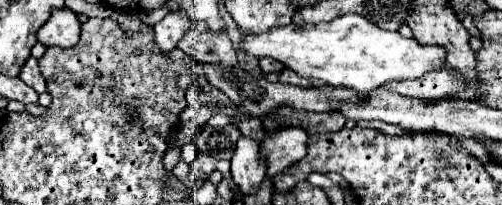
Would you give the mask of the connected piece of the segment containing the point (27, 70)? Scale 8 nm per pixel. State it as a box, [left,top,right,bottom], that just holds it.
[19,57,45,93]

